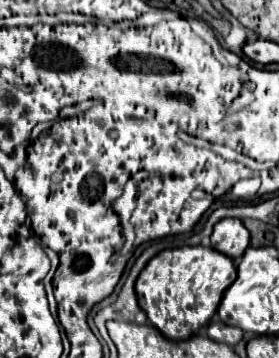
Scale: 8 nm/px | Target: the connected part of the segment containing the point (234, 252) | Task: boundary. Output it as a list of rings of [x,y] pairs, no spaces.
[[[222,219],[214,225],[214,233],[210,239],[212,247],[228,255],[230,259],[242,257],[246,247],[250,245],[250,233],[240,219]]]

